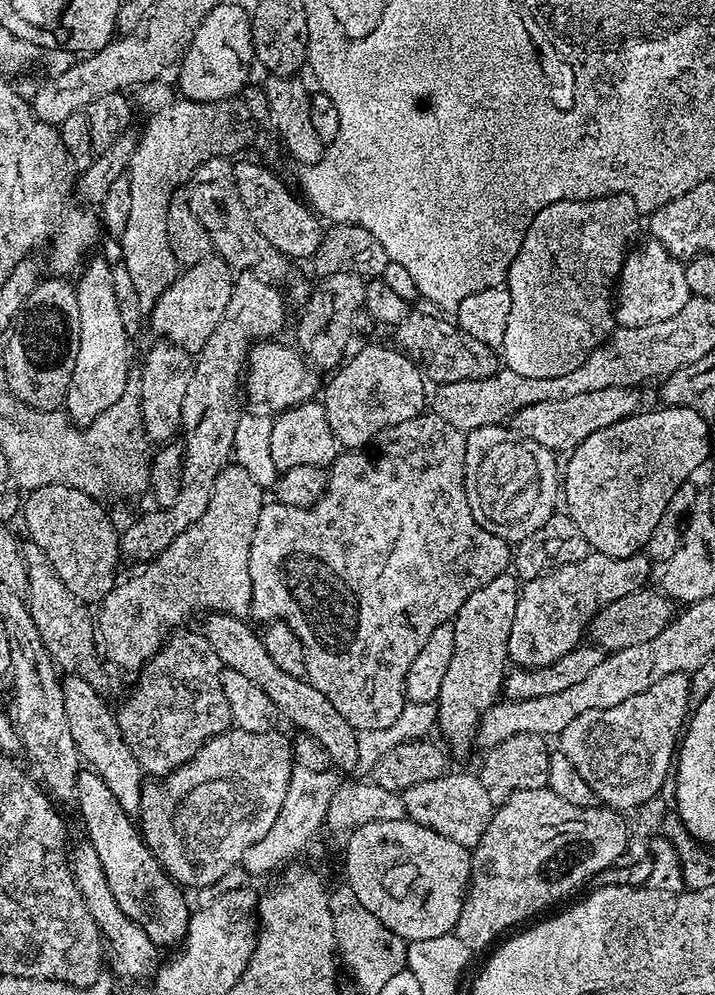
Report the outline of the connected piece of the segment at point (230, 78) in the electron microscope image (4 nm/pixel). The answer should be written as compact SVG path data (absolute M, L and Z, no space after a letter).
M221 2L206 18L202 20L202 26L194 34L194 38L188 43L188 49L184 51L179 61L180 68L180 92L185 100L196 100L199 104L214 104L228 102L236 96L248 84L248 75L254 69L256 51L252 45L252 17L249 9L240 4L228 4Z

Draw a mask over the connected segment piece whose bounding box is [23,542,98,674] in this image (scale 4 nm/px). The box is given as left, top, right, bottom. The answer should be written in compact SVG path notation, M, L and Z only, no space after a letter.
M25 543L23 549L24 561L28 564L26 599L30 618L34 618L34 626L38 626L50 658L63 673L91 674L96 668L96 652L98 656L98 624L93 613L92 616L88 613L89 605L66 590L62 578L58 578L54 566L50 566L37 544Z

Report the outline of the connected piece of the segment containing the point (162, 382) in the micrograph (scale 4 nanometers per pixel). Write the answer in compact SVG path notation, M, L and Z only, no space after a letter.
M161 339L144 356L144 370L140 377L140 409L144 418L144 432L149 441L168 442L181 431L182 398L186 398L186 386L190 386L192 377L193 353L182 346Z

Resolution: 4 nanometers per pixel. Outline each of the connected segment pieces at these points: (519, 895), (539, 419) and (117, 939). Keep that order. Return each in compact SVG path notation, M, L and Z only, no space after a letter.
M547 787L520 790L514 794L493 811L486 834L482 834L475 848L471 849L472 877L468 879L468 893L464 895L462 914L458 914L455 936L462 938L469 953L476 954L488 947L491 949L505 934L536 918L531 916L544 911L547 913L551 904L566 899L575 888L584 888L594 874L619 865L630 833L630 827L620 816L623 815L617 809L607 806L573 806Z
M606 386L606 390L586 390L586 394L574 394L574 398L534 402L534 406L522 406L510 417L510 427L522 434L522 438L534 438L546 450L571 454L590 434L598 434L598 430L606 430L606 426L614 426L614 422L622 422L641 411L640 396L636 392L635 387Z
M82 840L82 843L73 845L70 852L72 862L72 873L76 876L78 888L82 894L83 901L86 902L86 908L90 911L90 916L94 918L99 926L101 937L110 944L111 950L116 956L123 972L132 978L151 979L155 975L156 969L160 964L160 954L158 946L150 941L149 935L141 927L122 912L118 902L114 899L113 891L110 890L110 884L106 880L105 871L102 870L102 862L98 857L91 842Z

